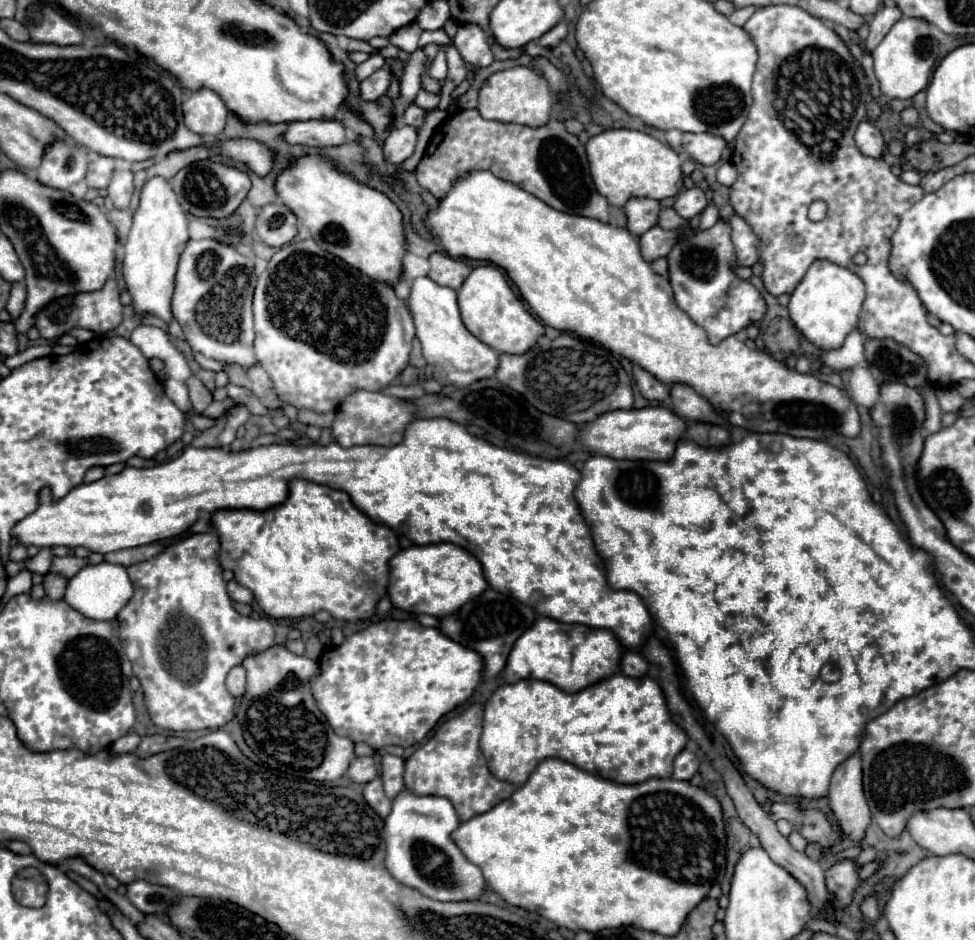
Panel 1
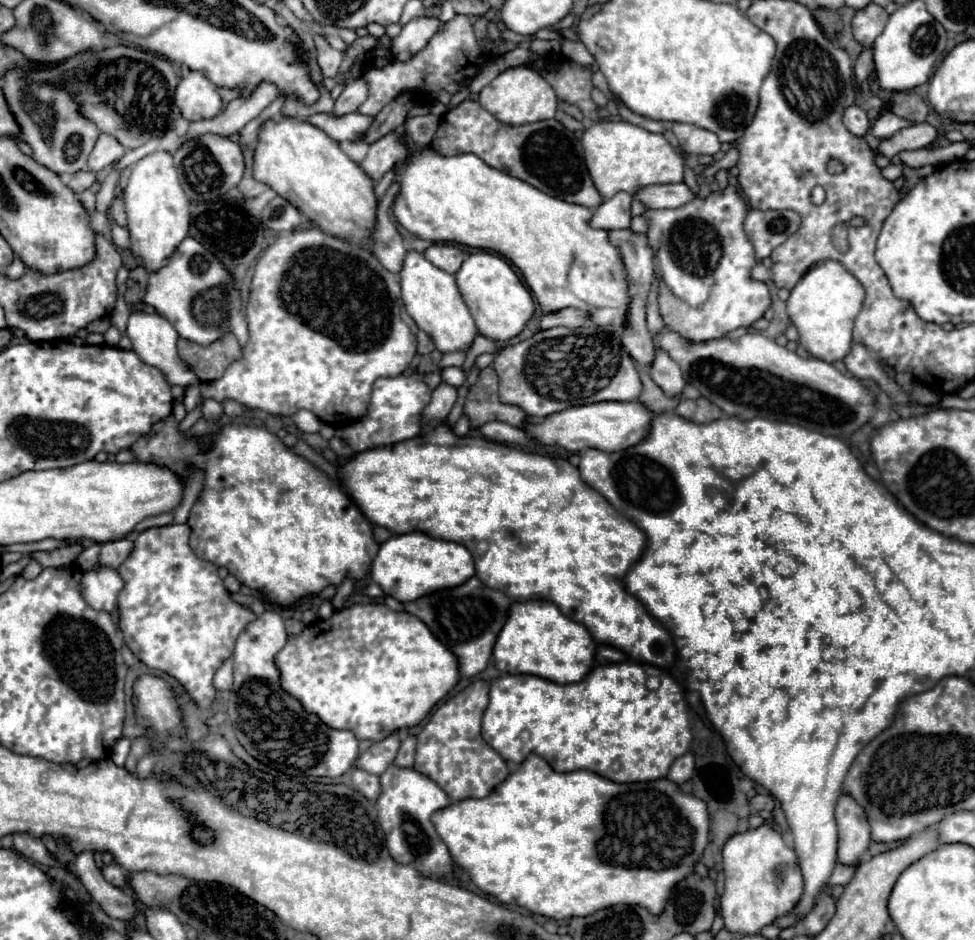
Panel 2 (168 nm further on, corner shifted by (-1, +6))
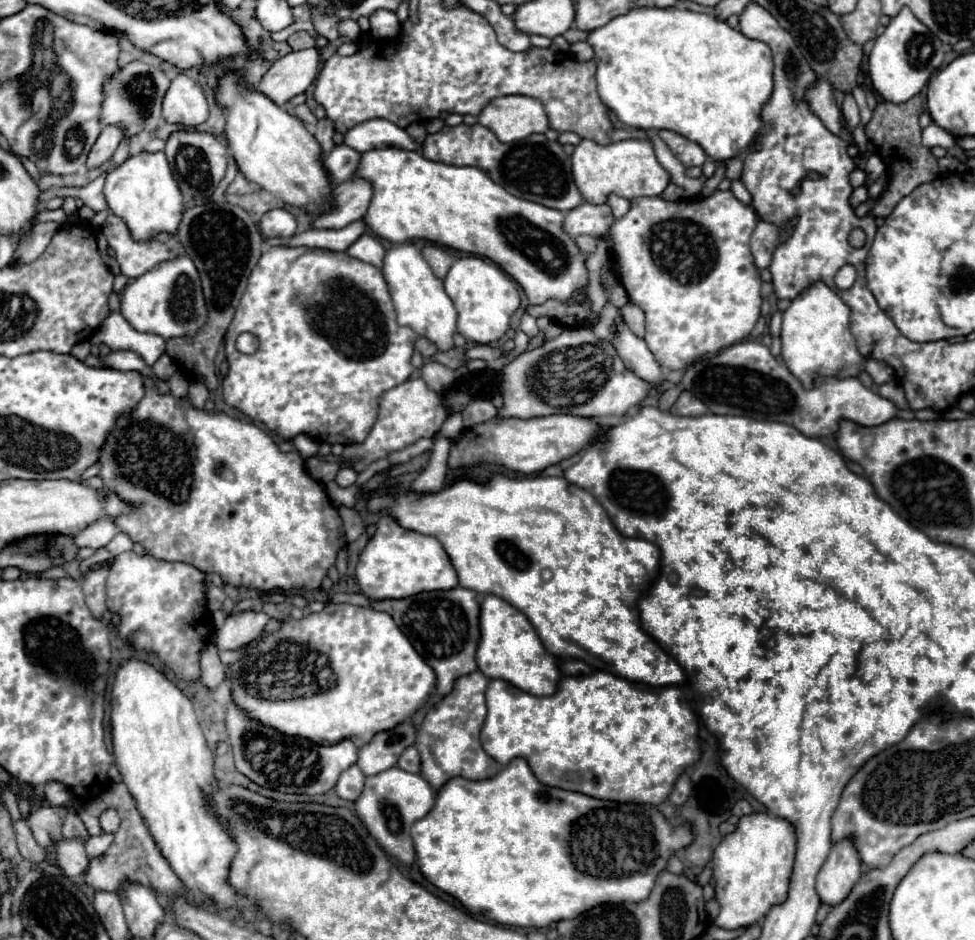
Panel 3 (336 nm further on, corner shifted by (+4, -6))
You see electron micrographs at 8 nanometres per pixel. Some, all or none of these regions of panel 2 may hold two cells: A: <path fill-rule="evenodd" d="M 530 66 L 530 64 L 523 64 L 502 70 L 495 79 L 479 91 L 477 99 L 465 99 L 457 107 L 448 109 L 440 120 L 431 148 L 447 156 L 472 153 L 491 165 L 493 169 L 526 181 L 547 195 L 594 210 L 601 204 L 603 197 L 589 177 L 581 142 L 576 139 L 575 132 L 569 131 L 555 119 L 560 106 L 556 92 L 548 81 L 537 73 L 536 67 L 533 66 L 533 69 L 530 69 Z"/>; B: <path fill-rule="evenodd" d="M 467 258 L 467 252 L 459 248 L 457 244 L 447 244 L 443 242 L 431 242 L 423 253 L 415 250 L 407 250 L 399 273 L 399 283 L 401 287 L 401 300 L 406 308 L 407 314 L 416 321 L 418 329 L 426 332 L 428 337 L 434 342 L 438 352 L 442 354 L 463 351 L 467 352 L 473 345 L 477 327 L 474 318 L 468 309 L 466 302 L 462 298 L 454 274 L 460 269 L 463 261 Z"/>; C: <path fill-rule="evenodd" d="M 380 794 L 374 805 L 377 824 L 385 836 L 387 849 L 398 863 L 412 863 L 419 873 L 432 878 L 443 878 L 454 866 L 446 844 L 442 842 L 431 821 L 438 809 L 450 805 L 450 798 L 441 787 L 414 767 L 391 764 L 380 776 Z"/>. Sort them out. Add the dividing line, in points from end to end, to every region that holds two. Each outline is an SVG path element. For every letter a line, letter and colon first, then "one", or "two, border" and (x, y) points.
A: two, border (477, 98), (485, 108), (505, 124), (517, 126), (545, 118), (554, 118)
B: two, border (422, 254), (435, 266), (453, 274)
C: one

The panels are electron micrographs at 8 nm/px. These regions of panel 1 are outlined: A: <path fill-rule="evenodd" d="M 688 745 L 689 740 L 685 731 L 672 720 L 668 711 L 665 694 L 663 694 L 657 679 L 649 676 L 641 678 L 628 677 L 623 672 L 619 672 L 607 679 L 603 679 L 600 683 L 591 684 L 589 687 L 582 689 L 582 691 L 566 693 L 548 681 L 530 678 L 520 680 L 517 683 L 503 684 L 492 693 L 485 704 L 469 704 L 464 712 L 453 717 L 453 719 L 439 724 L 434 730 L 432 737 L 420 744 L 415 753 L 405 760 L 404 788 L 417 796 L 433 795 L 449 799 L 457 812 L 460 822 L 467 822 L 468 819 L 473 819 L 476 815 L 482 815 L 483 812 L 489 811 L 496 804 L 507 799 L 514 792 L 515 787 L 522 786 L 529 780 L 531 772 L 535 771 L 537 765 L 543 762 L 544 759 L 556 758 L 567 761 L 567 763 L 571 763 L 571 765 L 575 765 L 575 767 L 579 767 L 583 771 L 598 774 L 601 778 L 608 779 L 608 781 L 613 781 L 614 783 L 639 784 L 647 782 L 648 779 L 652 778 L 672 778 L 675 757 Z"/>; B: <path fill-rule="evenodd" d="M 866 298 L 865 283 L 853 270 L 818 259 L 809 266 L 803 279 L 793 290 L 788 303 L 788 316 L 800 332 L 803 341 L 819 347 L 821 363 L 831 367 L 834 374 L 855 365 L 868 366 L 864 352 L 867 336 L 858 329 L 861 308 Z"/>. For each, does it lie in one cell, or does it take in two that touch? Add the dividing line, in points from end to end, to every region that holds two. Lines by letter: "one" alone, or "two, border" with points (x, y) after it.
A: two, border (484, 704), (478, 747), (484, 756), (488, 770), (497, 778), (511, 782), (515, 786)
B: two, border (857, 328), (837, 348), (820, 351)

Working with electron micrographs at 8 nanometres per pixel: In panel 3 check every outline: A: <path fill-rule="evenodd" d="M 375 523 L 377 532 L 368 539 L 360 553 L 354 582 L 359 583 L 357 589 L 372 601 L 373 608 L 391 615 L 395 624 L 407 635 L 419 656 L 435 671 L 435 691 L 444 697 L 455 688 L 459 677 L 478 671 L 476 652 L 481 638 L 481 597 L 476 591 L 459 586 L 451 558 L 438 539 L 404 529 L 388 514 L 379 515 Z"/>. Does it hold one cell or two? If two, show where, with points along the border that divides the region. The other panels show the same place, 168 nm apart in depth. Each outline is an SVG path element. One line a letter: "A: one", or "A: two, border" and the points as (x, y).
A: two, border (458, 586), (415, 593), (372, 602)

